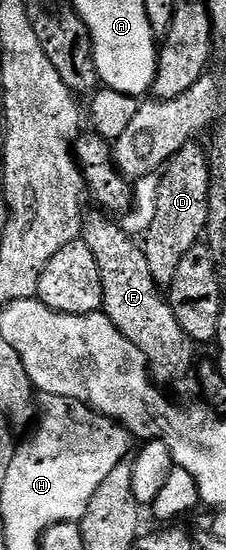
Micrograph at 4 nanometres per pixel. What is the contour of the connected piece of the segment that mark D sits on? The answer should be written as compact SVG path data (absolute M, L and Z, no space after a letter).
M196 142L185 145L165 167L161 175L162 182L159 181L158 184L156 217L142 242L145 259L148 260L152 276L164 288L169 287L172 277L176 276L176 271L181 260L184 260L185 253L190 248L199 245L205 235L209 208L209 168L207 153L204 148L201 149L198 145L199 143Z

